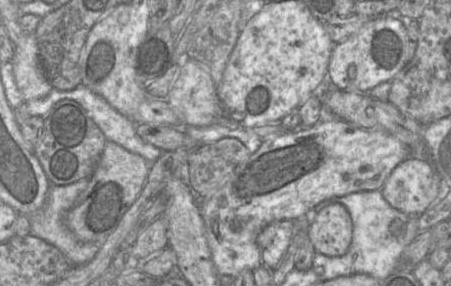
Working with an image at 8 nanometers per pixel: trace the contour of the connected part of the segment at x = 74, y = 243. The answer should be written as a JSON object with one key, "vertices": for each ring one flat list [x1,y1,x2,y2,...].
{"vertices":[[90,178,81,179,68,185,49,186,45,204,41,209,28,215,30,219,30,235,45,240,49,244,58,248,68,259,72,266,84,264,94,258,103,242,84,242,79,240,69,229,66,222,66,216,73,206,78,195,83,192,90,182]]}

